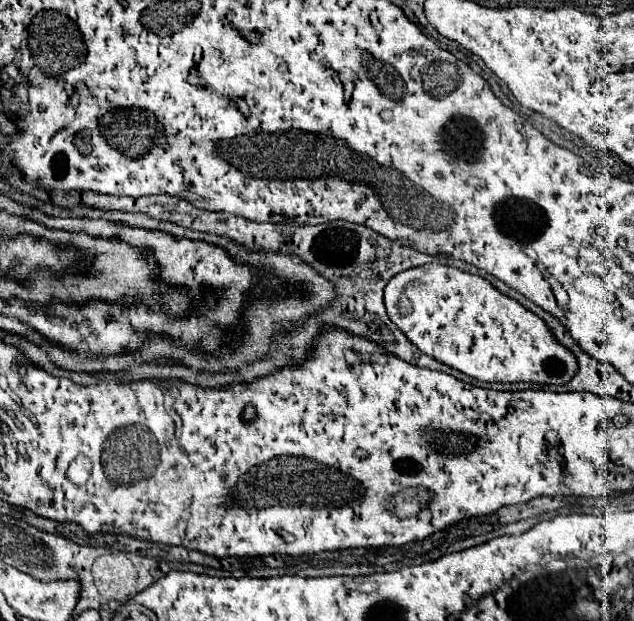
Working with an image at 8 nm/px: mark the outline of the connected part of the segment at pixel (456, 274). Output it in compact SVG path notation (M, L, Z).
M439 263L419 265L397 273L385 287L385 305L389 319L429 357L459 369L461 373L489 383L527 381L539 385L563 385L577 373L575 355L557 343L549 327L515 299L497 291L487 279Z

